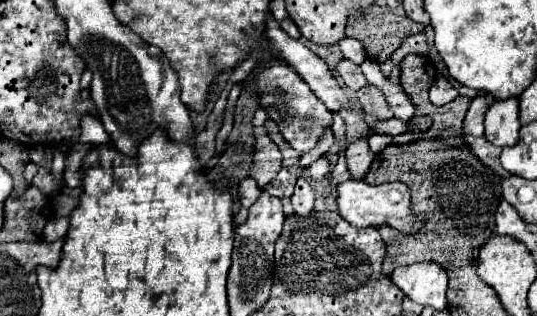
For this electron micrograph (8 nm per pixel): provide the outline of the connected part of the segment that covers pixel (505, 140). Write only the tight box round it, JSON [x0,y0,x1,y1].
[485,98,519,146]

